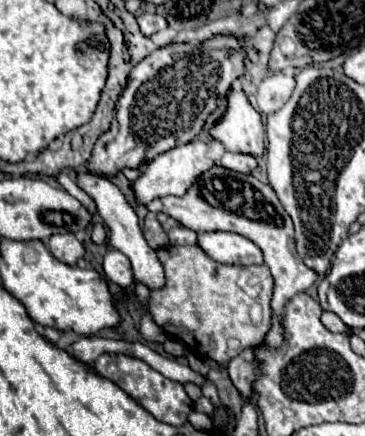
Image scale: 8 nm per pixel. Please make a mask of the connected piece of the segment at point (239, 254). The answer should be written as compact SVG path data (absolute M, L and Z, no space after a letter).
M211 231L199 233L197 245L215 261L219 263L237 263L237 265L253 265L263 263L261 249L237 233L225 231Z

